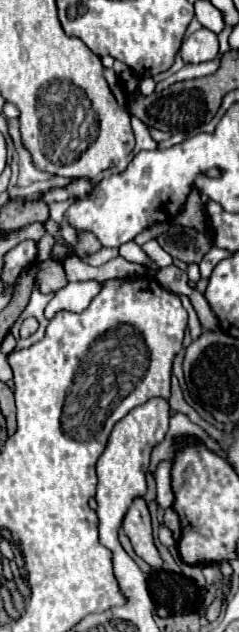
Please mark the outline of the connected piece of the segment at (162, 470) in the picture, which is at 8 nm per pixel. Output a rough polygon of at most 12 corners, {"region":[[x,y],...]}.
{"region":[[171,461],[155,471],[156,501],[164,509],[174,501]]}

